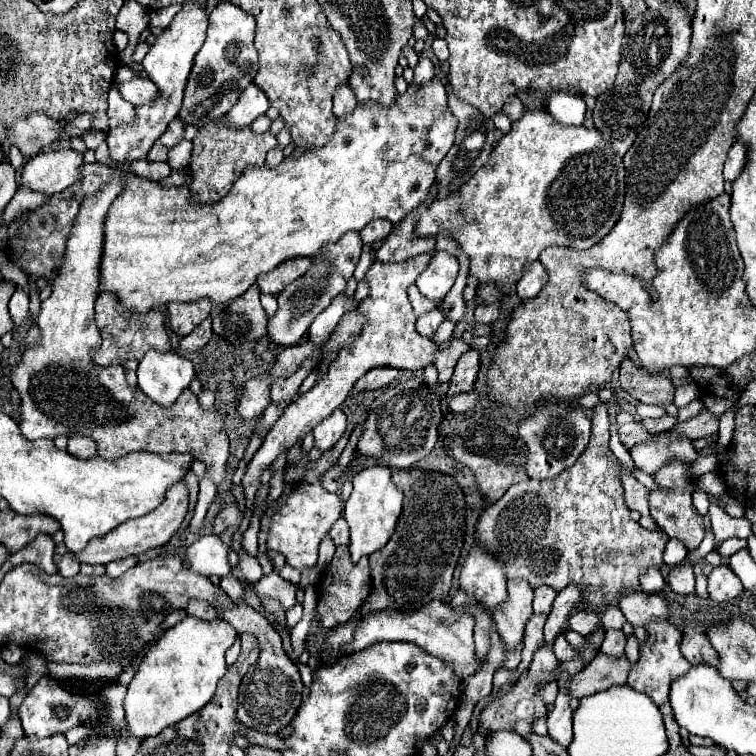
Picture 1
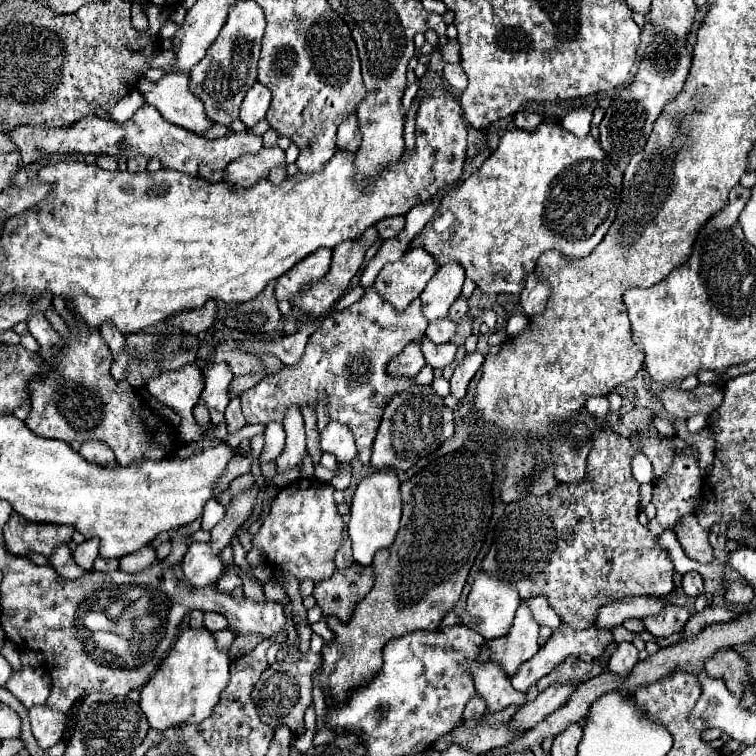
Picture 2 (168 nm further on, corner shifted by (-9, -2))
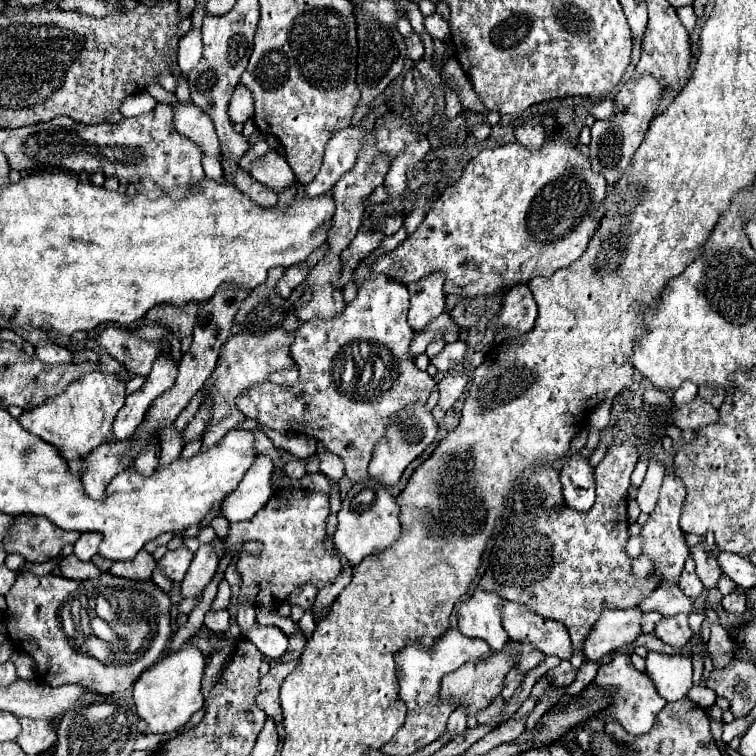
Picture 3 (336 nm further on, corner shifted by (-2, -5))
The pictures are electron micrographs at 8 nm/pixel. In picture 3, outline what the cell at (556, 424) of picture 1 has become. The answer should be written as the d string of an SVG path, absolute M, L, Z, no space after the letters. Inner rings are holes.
M570 456L560 470L564 502L578 510L588 512L594 506L594 476L586 458Z

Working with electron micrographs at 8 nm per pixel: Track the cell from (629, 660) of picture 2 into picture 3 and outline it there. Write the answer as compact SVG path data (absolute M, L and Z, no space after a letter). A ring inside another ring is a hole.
M622 652L614 654L614 658L612 658L608 664L600 666L600 670L598 670L598 674L596 674L596 684L602 686L602 688L614 688L614 690L616 690L618 698L614 698L612 704L610 704L604 712L612 714L612 716L622 724L622 728L624 728L626 732L634 734L634 736L646 734L646 732L652 728L656 714L658 714L658 712L664 708L664 704L666 704L666 700L664 700L662 696L658 696L656 688L654 688L654 682L652 682L644 672L638 672L638 670L632 666L630 656L628 656L628 654L622 654Z

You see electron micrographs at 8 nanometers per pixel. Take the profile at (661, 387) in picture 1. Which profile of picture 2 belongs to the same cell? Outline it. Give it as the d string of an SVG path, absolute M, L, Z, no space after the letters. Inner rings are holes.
M699 383L693 391L665 389L661 403L673 419L689 419L691 415L709 415L723 401L723 391L715 385Z

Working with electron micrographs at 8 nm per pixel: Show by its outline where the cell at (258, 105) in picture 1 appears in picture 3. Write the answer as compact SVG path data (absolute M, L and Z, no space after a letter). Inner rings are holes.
M242 84L236 86L236 90L234 90L234 94L232 94L232 100L230 100L228 112L230 112L232 122L244 124L246 120L252 118L252 112L254 112L252 92L248 92L248 88L244 88Z

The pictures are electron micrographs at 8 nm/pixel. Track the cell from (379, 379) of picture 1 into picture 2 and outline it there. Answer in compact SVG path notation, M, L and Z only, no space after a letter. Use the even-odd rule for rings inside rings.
M411 341L403 353L399 357L395 357L389 365L387 365L387 373L391 375L407 375L407 377L415 377L425 365L425 357L421 353L421 345L419 341Z

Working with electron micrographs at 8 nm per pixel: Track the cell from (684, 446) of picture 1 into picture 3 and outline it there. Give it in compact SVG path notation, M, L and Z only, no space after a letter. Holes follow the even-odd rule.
M668 474L662 482L662 488L660 488L660 500L658 500L654 512L650 514L648 522L644 524L642 534L640 534L644 540L644 554L648 554L656 562L654 574L660 574L662 580L668 580L672 584L678 584L680 572L684 570L684 562L688 558L688 544L686 544L684 532L678 526L680 508L684 504L684 498L686 498L684 482L676 474Z

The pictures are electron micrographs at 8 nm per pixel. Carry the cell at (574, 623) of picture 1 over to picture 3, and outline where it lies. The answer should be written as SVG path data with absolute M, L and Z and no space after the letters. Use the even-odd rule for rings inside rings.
M662 582L658 588L654 588L654 592L650 596L640 600L640 604L636 608L640 608L640 612L644 612L644 614L658 612L662 616L676 616L680 612L690 614L692 600L688 596L684 596L676 584Z

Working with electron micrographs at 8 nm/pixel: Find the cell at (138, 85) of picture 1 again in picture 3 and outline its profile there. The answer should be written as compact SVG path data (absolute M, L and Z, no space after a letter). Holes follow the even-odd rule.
M178 100L178 102L172 104L172 108L174 108L174 126L176 126L176 130L182 136L186 136L188 140L196 142L206 154L206 160L202 164L204 172L206 172L206 178L222 180L224 172L222 172L222 164L218 162L220 142L218 142L212 120L206 116L206 112L202 112L200 108L196 108L190 102L180 102Z

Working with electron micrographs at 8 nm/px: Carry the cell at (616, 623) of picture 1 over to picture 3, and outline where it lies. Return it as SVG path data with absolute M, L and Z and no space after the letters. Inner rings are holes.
M650 612L650 614L644 614L642 616L642 622L640 622L640 626L642 626L642 632L644 634L650 634L650 632L654 632L654 626L656 626L656 622L660 622L662 620L662 616L660 614L654 614L654 612Z

